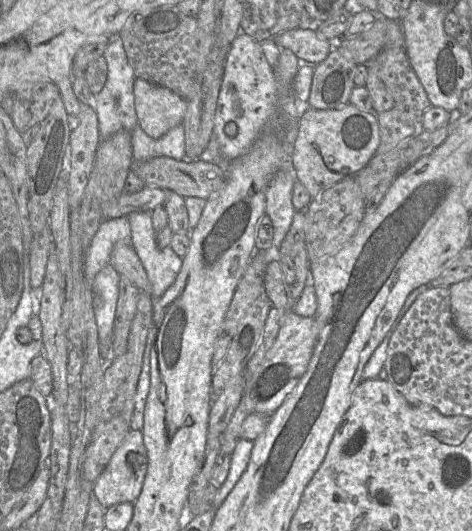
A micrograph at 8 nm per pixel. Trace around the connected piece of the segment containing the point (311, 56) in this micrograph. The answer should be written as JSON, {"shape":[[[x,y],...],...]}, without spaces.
{"shape":[[[296,28],[272,38],[280,49],[291,50],[298,59],[319,64],[331,52],[329,39],[320,38],[314,30]]]}

